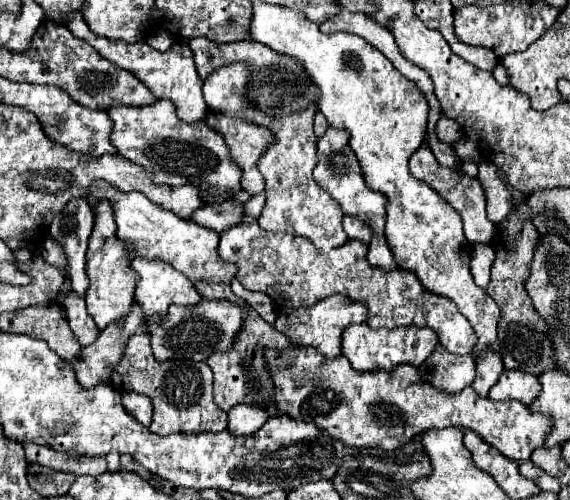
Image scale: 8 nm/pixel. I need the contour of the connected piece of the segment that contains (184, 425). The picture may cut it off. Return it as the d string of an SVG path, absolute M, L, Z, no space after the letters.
M136 333L126 343L126 351L118 367L114 369L114 377L110 379L116 391L136 391L144 393L154 403L154 419L150 431L158 435L172 433L218 433L226 429L228 417L214 403L212 397L212 371L206 363L196 363L188 359L170 359L160 363L152 355L150 335Z

